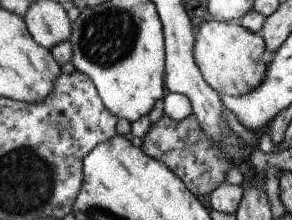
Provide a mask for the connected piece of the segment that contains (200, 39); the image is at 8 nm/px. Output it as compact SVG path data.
M210 17L211 21L204 21L201 28L196 30L196 41L194 44L194 59L200 68L205 80L221 95L231 96L244 95L259 87L259 81L264 80L264 75L270 65L271 54L266 52L266 44L259 33L251 32L243 26L226 24Z

